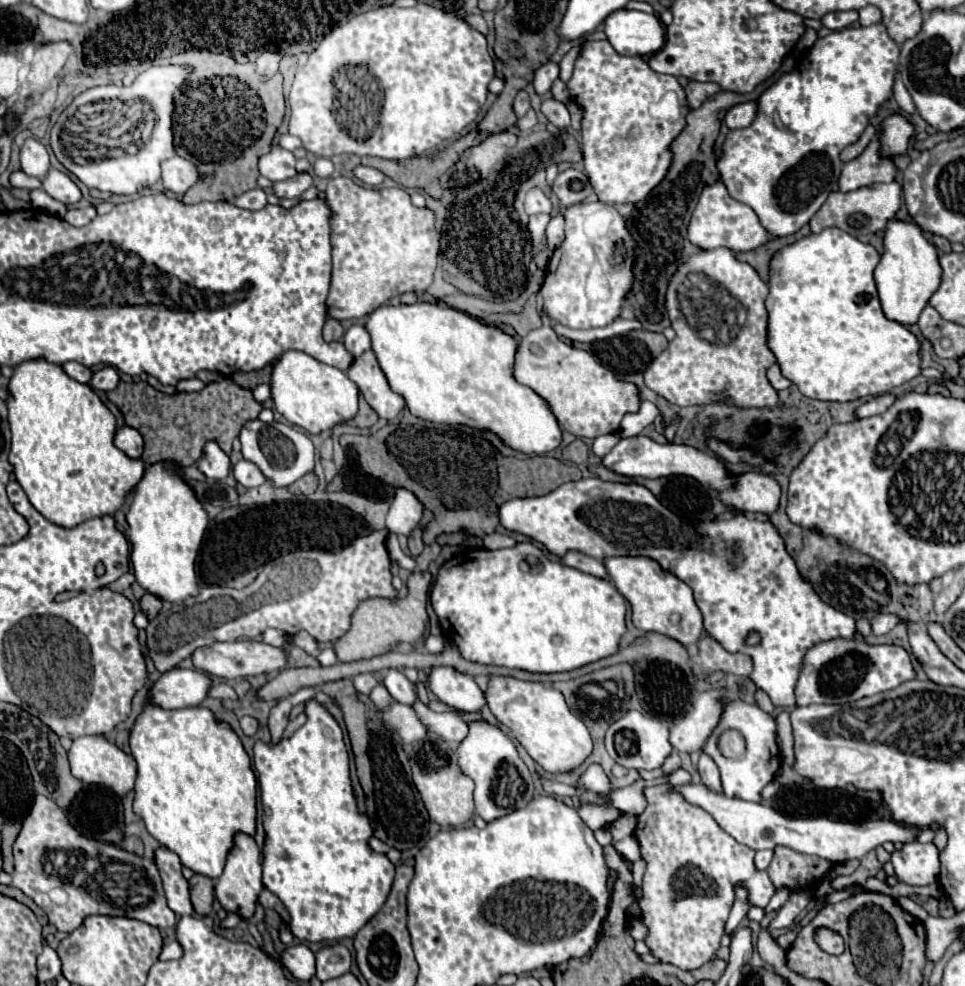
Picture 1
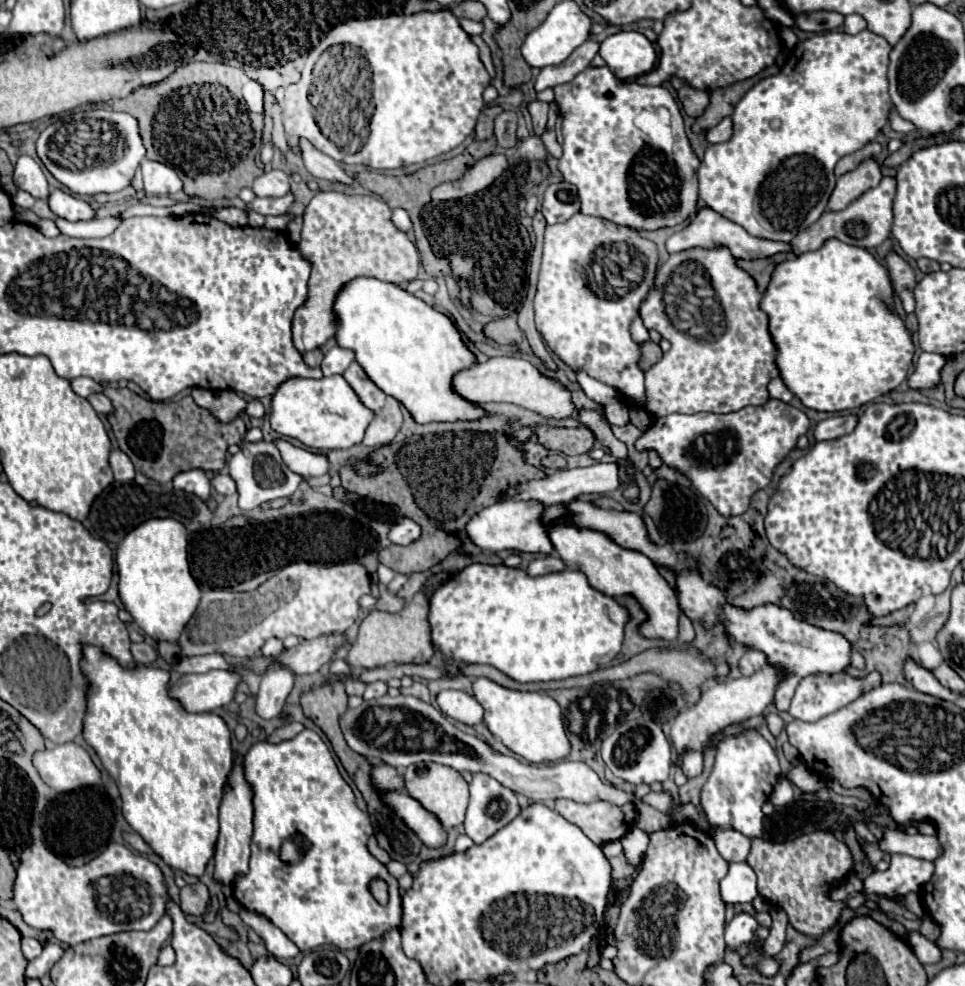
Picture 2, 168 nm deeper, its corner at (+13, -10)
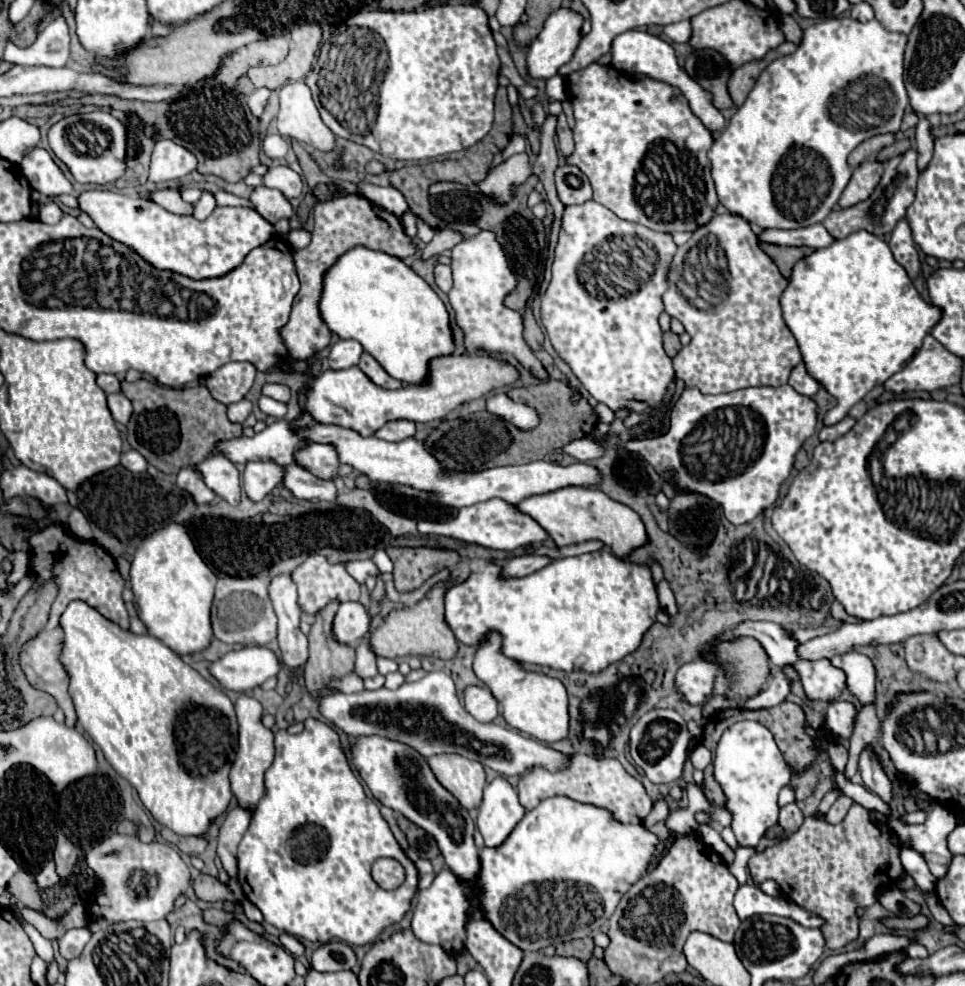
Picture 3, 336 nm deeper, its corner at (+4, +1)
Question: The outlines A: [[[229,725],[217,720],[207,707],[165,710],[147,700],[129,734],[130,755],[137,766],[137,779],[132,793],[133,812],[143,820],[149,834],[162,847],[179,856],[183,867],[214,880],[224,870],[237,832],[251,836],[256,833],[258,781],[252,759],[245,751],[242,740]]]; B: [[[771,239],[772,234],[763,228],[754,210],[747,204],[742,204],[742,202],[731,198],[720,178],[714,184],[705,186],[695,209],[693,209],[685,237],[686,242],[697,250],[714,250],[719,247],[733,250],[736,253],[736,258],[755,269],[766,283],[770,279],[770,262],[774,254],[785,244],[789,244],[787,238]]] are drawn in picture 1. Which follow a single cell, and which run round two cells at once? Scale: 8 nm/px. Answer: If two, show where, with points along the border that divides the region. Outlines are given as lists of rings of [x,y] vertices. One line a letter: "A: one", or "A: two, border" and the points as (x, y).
A: one
B: two, border (770, 241), (754, 249), (736, 253)

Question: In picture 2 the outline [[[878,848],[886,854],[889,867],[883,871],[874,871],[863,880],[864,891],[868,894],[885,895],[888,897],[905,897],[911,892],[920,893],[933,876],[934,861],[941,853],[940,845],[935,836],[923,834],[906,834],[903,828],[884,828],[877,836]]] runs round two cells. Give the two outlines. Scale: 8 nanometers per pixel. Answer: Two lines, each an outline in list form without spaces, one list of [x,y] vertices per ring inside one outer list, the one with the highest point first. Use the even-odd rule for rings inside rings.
[[[902,827],[899,829],[884,828],[880,836],[877,836],[876,844],[887,857],[900,854],[934,862],[941,853],[937,837],[920,833],[906,834]]]
[[[893,854],[888,863],[886,870],[876,870],[863,880],[865,892],[902,898],[911,892],[920,893],[933,876],[933,861]]]

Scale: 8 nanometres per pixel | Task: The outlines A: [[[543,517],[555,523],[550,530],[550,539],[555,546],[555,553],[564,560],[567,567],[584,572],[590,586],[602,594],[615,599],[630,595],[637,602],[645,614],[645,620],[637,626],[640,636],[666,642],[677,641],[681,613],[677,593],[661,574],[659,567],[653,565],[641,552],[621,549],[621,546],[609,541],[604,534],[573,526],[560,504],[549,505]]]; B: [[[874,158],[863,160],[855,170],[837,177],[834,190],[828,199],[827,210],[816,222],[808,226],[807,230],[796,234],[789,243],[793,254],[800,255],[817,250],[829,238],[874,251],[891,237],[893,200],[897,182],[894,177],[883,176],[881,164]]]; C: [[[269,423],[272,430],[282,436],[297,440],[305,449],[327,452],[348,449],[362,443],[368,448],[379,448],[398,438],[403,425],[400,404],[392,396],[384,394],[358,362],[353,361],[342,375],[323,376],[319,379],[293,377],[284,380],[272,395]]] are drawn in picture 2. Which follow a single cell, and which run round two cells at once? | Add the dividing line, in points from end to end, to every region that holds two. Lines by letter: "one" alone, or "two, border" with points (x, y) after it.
A: one
B: two, border (885, 177), (874, 187), (864, 191), (850, 201), (842, 209), (827, 209)
C: two, border (342, 375), (355, 396), (372, 415), (361, 442)

